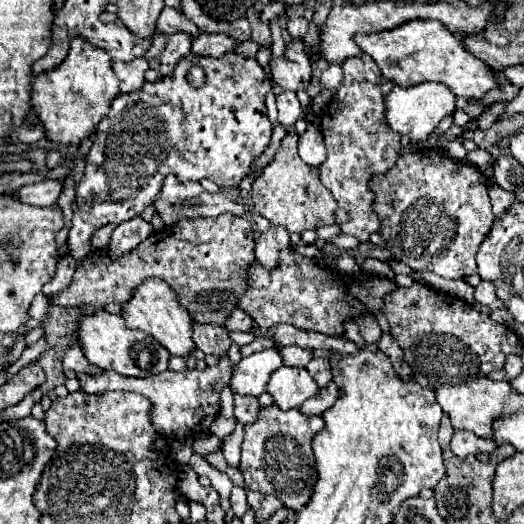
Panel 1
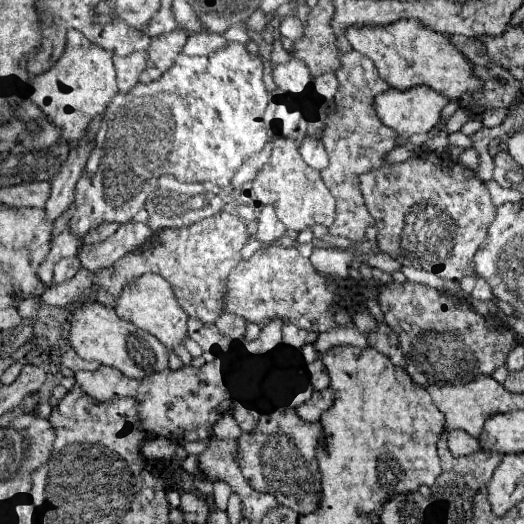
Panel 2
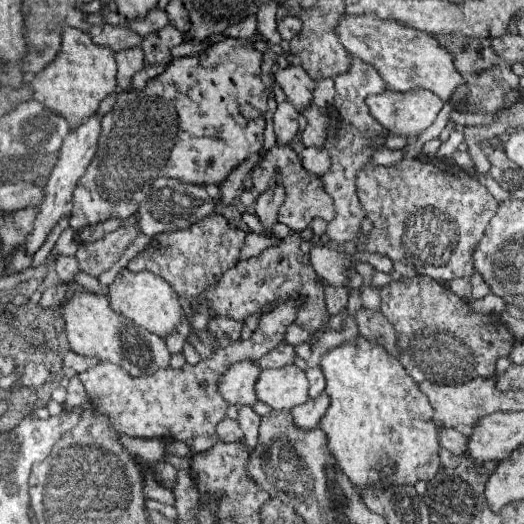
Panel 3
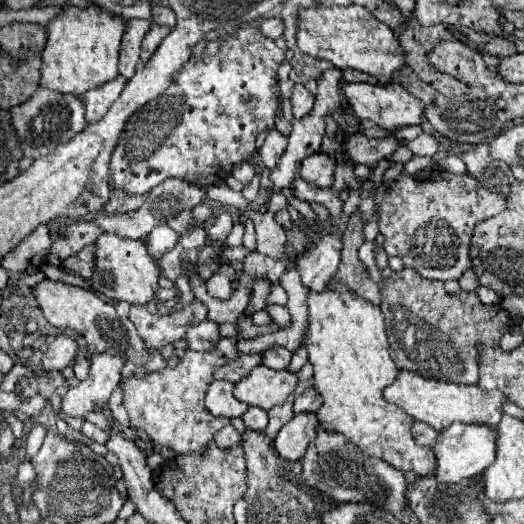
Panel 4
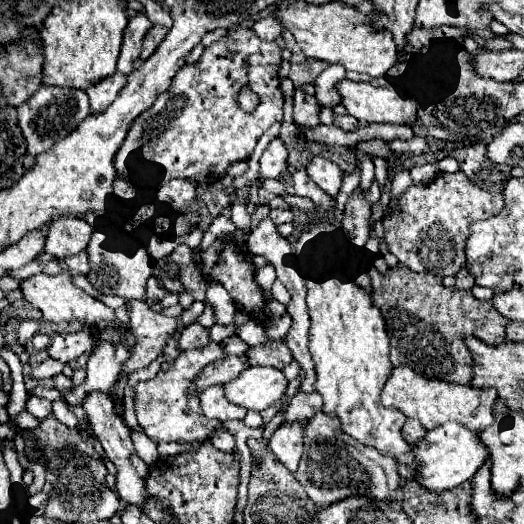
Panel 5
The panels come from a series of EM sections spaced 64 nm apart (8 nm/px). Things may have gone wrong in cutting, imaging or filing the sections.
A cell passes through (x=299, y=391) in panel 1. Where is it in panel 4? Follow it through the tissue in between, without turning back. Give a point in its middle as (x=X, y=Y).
(x=269, y=389)

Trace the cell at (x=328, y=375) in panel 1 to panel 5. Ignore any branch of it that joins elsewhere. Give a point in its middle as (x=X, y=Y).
(x=304, y=406)

